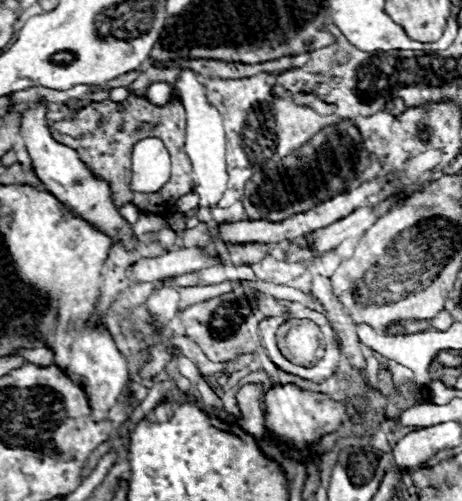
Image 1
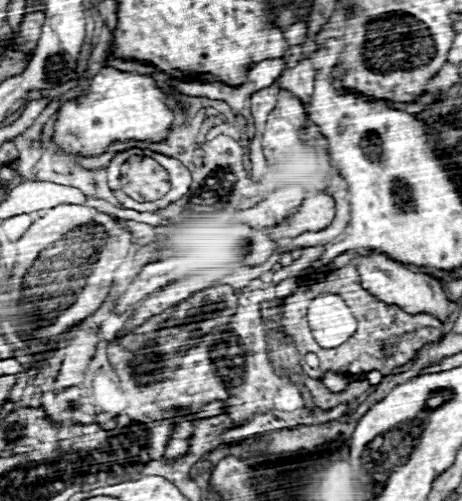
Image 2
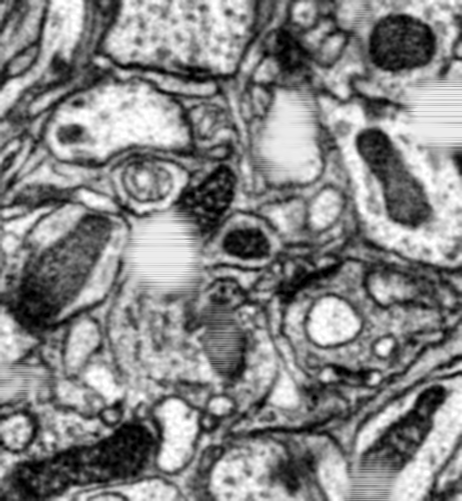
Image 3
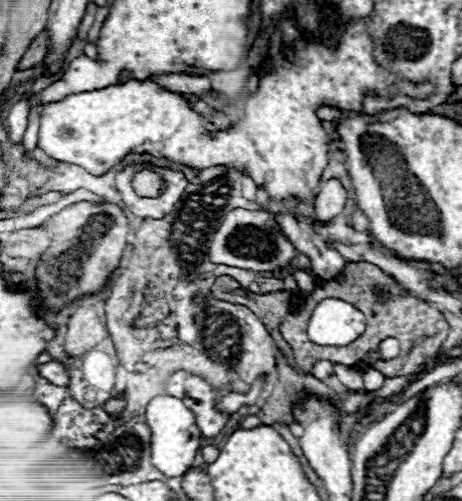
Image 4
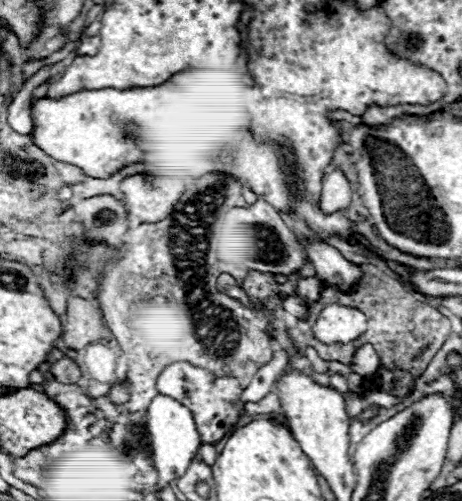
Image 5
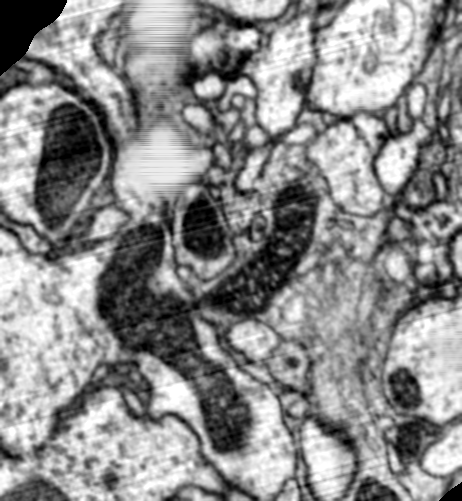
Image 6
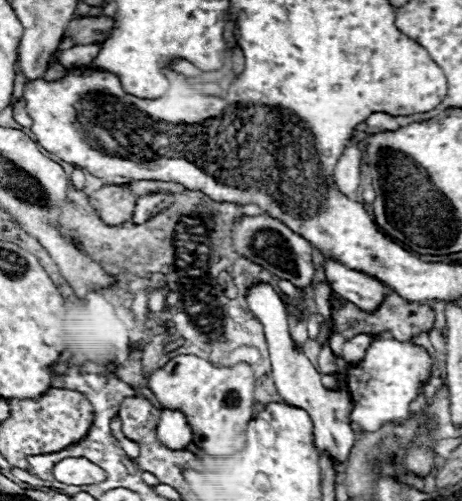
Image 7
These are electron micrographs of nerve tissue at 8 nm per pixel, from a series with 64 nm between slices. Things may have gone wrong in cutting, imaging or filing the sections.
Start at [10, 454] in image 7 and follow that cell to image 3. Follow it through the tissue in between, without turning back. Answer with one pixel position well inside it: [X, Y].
[16, 432]

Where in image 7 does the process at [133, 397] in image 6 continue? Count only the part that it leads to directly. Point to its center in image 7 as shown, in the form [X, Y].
[181, 66]

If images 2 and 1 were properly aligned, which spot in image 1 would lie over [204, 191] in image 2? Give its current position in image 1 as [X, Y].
[244, 315]

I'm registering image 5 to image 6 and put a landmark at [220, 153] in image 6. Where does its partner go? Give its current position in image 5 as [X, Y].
[307, 313]

